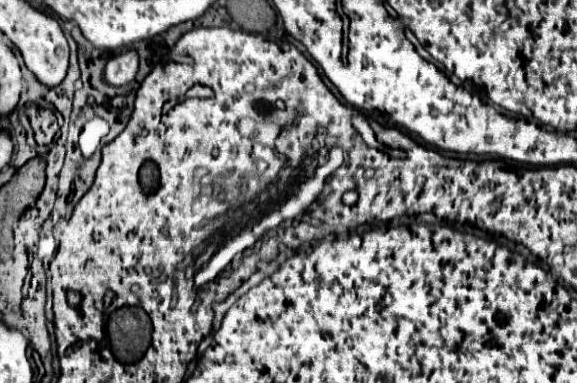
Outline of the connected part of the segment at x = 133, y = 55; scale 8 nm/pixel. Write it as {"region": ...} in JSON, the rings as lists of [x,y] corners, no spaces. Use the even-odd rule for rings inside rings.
{"region":[[[127,49],[123,53],[113,55],[105,67],[105,79],[111,85],[127,85],[135,79],[139,67],[139,55],[135,49]]]}

